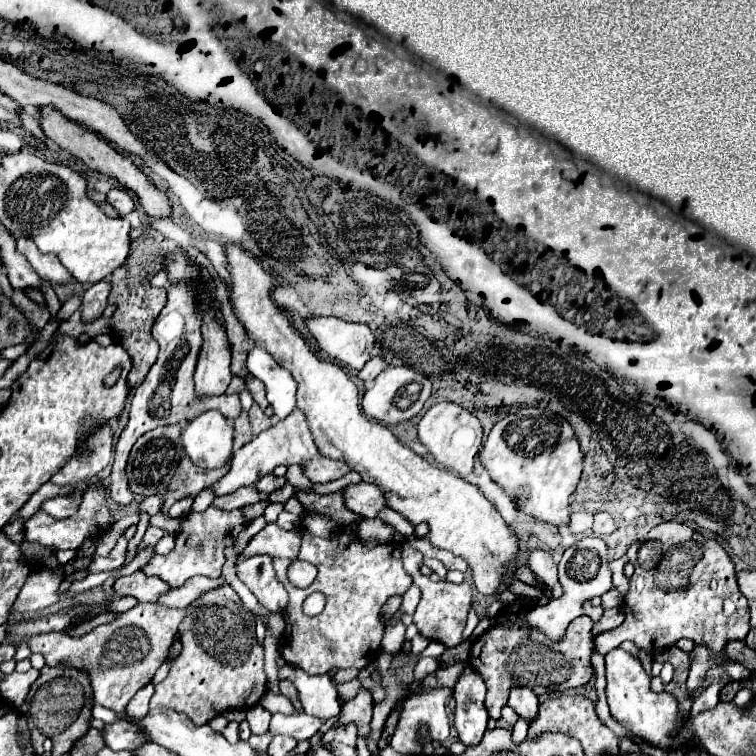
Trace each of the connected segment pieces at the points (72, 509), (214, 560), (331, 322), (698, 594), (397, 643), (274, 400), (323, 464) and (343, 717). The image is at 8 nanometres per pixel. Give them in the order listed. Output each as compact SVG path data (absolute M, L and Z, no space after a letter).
M78 491L70 493L70 495L58 495L58 497L48 499L42 505L42 511L50 513L56 519L66 519L76 513L76 509L80 507L80 501L82 501L82 493L78 493Z
M208 507L204 513L188 513L184 517L184 527L176 535L176 547L168 555L154 555L142 571L148 577L160 577L170 587L180 587L190 577L206 576L210 579L220 577L222 565L226 561L224 549L234 545L236 535L248 527L250 519L242 515L242 511L220 511L214 507Z
M310 317L306 319L306 327L322 351L350 365L354 371L360 371L372 357L376 341L362 323L348 323L338 317Z
M668 521L656 525L644 539L634 543L628 549L628 559L636 571L630 577L630 591L622 605L626 619L620 627L594 639L598 653L604 655L624 641L656 653L682 637L718 653L728 641L746 639L750 631L748 601L738 591L734 563L718 541L708 541L688 525Z
M396 623L394 627L386 627L384 639L382 639L382 651L384 653L398 653L402 643L404 643L404 631L406 627L402 623Z
M256 345L248 351L246 369L266 385L266 399L274 407L276 419L284 419L296 409L296 381L262 345Z
M320 455L320 457L314 457L314 461L310 461L308 465L304 465L302 471L310 481L326 483L326 481L334 481L334 479L342 477L350 469L348 469L348 465L344 465L344 461L332 461L328 457Z
M362 689L354 699L342 703L342 711L340 711L340 717L338 717L336 725L354 723L358 727L358 735L366 737L370 733L373 707L374 701L372 701L370 693Z

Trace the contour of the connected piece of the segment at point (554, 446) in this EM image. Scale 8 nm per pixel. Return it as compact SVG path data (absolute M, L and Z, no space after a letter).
M522 407L492 427L478 459L524 513L554 527L568 525L568 497L580 481L584 455L566 419L548 409Z

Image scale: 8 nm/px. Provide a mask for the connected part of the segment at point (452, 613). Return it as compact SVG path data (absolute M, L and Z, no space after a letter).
M406 541L402 545L402 560L405 570L412 576L413 583L422 589L422 599L416 607L414 613L414 625L418 627L420 635L424 635L426 639L434 639L438 643L444 643L446 647L456 647L462 643L462 631L466 627L466 617L470 611L470 603L472 603L472 587L464 581L460 585L448 583L448 581L438 581L432 583L428 577L420 574L420 564L423 562L422 554L410 546Z

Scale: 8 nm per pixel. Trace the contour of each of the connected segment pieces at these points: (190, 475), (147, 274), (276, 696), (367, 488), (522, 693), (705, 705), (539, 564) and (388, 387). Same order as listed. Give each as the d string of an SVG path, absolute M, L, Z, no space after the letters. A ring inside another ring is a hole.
M182 455L180 459L180 465L168 485L168 489L162 493L164 495L164 505L160 511L160 514L169 516L169 508L178 501L178 499L184 499L186 495L194 495L194 493L200 493L202 489L206 489L208 485L216 483L218 479L222 479L224 475L228 473L228 467L222 467L222 469L200 469L196 465L192 465L192 461Z
M142 225L138 229L132 229L130 237L132 237L130 255L128 255L126 263L122 267L118 267L110 277L112 289L110 289L110 295L108 295L108 303L118 305L116 313L112 315L112 339L116 343L120 343L130 353L134 363L132 363L132 369L128 373L128 385L138 387L156 361L158 343L154 341L150 329L152 329L156 317L160 315L160 311L166 305L166 289L152 287L150 277L160 271L164 253L168 253L168 251L180 247L180 245L172 239L166 239L152 225Z
M266 691L264 697L260 699L260 703L262 703L270 713L294 713L294 707L292 707L290 699L284 697L284 695L280 695L280 693Z
M364 481L342 489L342 497L344 497L346 509L360 513L362 517L368 517L368 519L376 517L378 511L382 507L386 507L384 493L380 491L380 487L376 487L372 483L364 483Z
M514 687L510 691L508 705L518 713L518 717L522 717L530 723L532 719L536 719L536 711L538 711L540 701L528 687Z
M712 683L710 687L706 687L706 689L694 699L690 718L696 717L698 713L702 713L702 711L706 711L706 709L714 709L714 705L718 703L718 693L720 693L720 689L722 689L722 683Z
M532 551L530 557L526 559L526 563L540 579L544 579L544 583L548 587L552 587L554 599L562 597L562 585L558 581L558 567L556 567L556 563L548 551Z
M390 367L390 369L382 371L374 379L374 385L364 393L362 409L364 409L366 417L370 417L370 419L376 419L376 421L380 421L384 425L396 425L396 423L408 421L414 415L418 415L428 397L430 397L428 377L424 377L422 373L418 373L418 371L410 369L410 367ZM412 381L418 381L422 385L420 397L410 409L400 411L396 407L396 403L394 403L394 397L404 385L408 385Z

